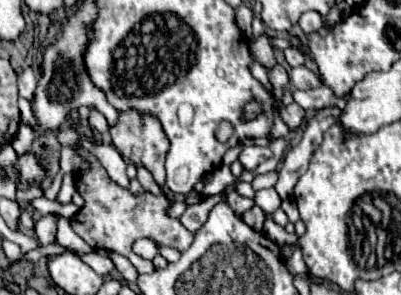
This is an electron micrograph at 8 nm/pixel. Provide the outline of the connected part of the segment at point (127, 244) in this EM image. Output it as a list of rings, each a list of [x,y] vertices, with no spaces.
[[[80,150],[80,152],[88,158],[90,168],[86,172],[76,174],[76,188],[80,196],[84,198],[84,206],[74,214],[70,226],[86,244],[90,244],[94,250],[108,250],[108,252],[118,252],[126,256],[134,264],[138,274],[154,272],[152,262],[138,258],[132,250],[132,244],[138,238],[150,238],[158,246],[170,246],[170,248],[176,248],[178,252],[184,252],[192,244],[192,238],[194,238],[192,232],[188,232],[178,220],[168,218],[166,208],[170,200],[166,196],[154,196],[150,192],[132,196],[130,190],[120,188],[106,176],[106,170],[98,164],[94,156],[90,156],[86,150]]]

